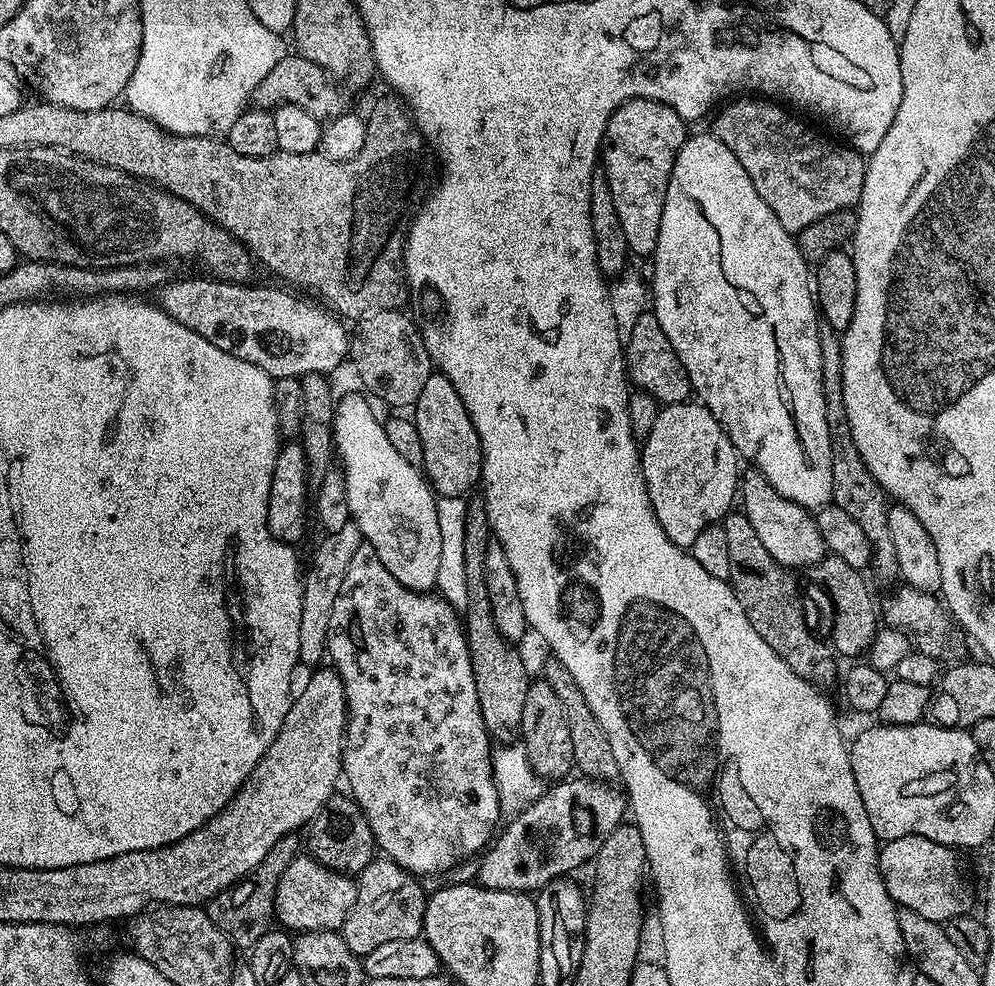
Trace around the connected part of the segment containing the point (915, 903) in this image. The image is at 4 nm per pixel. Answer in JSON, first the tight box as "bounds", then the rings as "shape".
{"bounds":[880,836,972,922],"shape":[[[907,836],[887,841],[880,848],[880,873],[893,900],[901,908],[914,910],[922,918],[947,922],[963,916],[972,904],[972,892],[964,881],[957,849],[921,836]]]}

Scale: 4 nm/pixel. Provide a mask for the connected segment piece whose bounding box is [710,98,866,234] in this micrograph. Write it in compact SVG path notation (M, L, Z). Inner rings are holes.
M736 98L725 103L715 113L716 121L713 122L710 132L718 138L718 142L722 142L732 151L738 162L742 162L742 170L750 174L750 182L754 182L754 190L758 190L762 202L766 202L766 206L774 210L774 218L782 222L787 232L795 234L806 230L810 222L818 222L818 218L826 218L826 214L843 212L859 205L866 160L847 143L835 144L834 141L827 140L816 132L808 132L807 126L802 121L788 116L787 111L789 112L787 107L768 98Z

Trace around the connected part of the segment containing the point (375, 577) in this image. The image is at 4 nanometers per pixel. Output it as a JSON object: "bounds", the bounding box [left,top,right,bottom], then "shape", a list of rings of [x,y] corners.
{"bounds":[326,542,502,878],"shape":[[[361,542],[354,558],[350,558],[346,578],[342,578],[342,587],[338,590],[338,599],[334,601],[334,610],[330,614],[326,656],[331,667],[335,668],[342,678],[342,686],[346,690],[348,725],[344,731],[344,752],[340,755],[342,776],[345,781],[348,779],[347,791],[369,824],[375,847],[387,859],[393,860],[399,868],[405,868],[420,878],[432,876],[435,872],[444,872],[447,868],[454,867],[456,860],[462,859],[463,856],[475,857],[481,850],[487,849],[497,831],[496,823],[499,822],[500,816],[502,817],[502,809],[496,780],[492,776],[493,749],[488,748],[490,737],[484,728],[482,710],[479,709],[467,638],[464,636],[462,620],[457,609],[450,607],[439,594],[415,592],[404,588],[402,582],[398,582],[398,578],[394,578],[394,574],[390,574],[386,566],[382,566],[374,546]]]}

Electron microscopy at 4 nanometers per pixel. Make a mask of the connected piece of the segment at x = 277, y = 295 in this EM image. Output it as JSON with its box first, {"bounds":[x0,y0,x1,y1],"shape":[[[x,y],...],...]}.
{"bounds":[158,278,350,378],"shape":[[[204,278],[208,280],[176,280],[169,279],[168,283],[159,289],[158,307],[166,314],[170,314],[170,318],[174,318],[178,322],[182,322],[182,326],[186,326],[190,330],[194,330],[194,334],[202,334],[202,338],[206,338],[206,342],[218,346],[218,350],[222,350],[226,354],[234,354],[234,358],[242,358],[242,362],[250,362],[254,366],[258,366],[262,370],[266,370],[266,374],[273,378],[279,376],[296,376],[295,378],[303,378],[306,376],[314,376],[317,374],[332,374],[332,371],[339,366],[350,352],[350,332],[343,328],[341,317],[333,314],[327,307],[321,306],[319,303],[311,304],[303,295],[291,296],[283,287],[280,288],[248,288],[247,283],[233,282],[230,280],[222,280],[219,278]]]}

